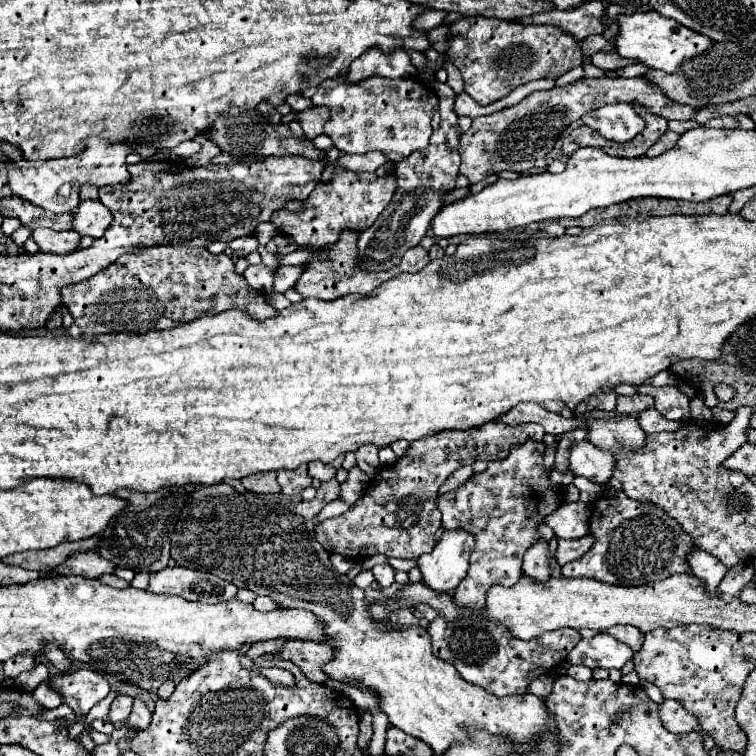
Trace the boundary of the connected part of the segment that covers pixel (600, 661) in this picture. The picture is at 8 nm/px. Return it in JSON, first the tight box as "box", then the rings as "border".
{"box":[568,632,634,668],"border":[[[600,632],[594,638],[582,638],[568,654],[568,662],[588,668],[622,668],[632,656],[634,652],[624,646],[624,642],[618,642],[610,634]]]}

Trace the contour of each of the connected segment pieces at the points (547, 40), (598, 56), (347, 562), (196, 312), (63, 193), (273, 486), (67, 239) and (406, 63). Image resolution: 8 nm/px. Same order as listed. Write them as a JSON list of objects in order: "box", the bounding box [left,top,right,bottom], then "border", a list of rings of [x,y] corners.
[{"box":[446,16,582,106],"border":[[[472,16],[456,20],[448,28],[460,32],[460,36],[448,40],[446,56],[462,72],[464,90],[482,106],[508,96],[520,84],[538,78],[560,78],[582,64],[578,40],[554,26],[522,26],[510,20]]]},{"box":[592,50,636,70],"border":[[[614,50],[614,52],[610,52],[610,54],[606,54],[606,52],[596,52],[596,54],[592,56],[592,64],[598,66],[598,68],[602,68],[602,70],[620,70],[620,68],[624,68],[624,66],[628,66],[628,64],[636,64],[636,62],[626,60],[626,58],[620,58],[618,52]]]},{"box":[330,554,354,574],"border":[[[330,554],[330,560],[334,564],[334,568],[340,572],[340,574],[348,574],[348,570],[354,566],[354,560],[346,558],[346,556],[340,556],[340,554]]]},{"box":[60,246,278,336],"border":[[[154,246],[140,250],[130,256],[122,256],[112,266],[104,268],[92,278],[86,278],[78,284],[68,284],[60,290],[62,302],[72,314],[74,322],[68,328],[68,334],[78,336],[96,336],[108,332],[128,332],[128,334],[146,334],[150,330],[170,330],[174,326],[186,324],[206,314],[220,314],[230,308],[248,312],[254,320],[266,320],[278,312],[268,304],[264,292],[248,286],[242,274],[236,274],[234,262],[226,254],[212,256],[206,248],[174,248],[174,246]]]},{"box":[8,138,130,214],"border":[[[92,138],[88,140],[88,148],[82,150],[76,156],[70,158],[58,158],[58,160],[46,160],[40,168],[18,168],[14,162],[8,162],[8,180],[10,188],[16,196],[46,208],[50,212],[62,214],[62,212],[74,212],[80,204],[78,188],[86,182],[102,188],[112,184],[128,182],[128,170],[126,170],[126,156],[130,154],[130,148],[126,142],[104,142],[104,138]]]},{"box":[242,472,280,494],"border":[[[262,472],[262,474],[242,478],[242,484],[244,484],[246,490],[258,492],[258,494],[276,494],[276,492],[280,492],[280,486],[276,482],[276,472]]]},{"box":[32,228,80,254],"border":[[[36,228],[32,238],[40,246],[40,252],[46,254],[70,254],[72,250],[80,248],[80,234],[74,230],[68,232],[54,232],[48,228]]]},{"box":[348,50,416,82],"border":[[[368,50],[352,62],[348,80],[358,82],[368,76],[384,76],[384,78],[404,78],[416,76],[416,68],[410,62],[410,56],[404,50],[392,50],[392,54],[384,54],[382,50]]]}]

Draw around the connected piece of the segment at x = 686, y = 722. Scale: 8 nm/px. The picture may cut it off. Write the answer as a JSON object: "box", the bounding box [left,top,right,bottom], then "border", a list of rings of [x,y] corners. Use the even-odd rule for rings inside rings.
{"box":[660,700,698,734],"border":[[[664,700],[660,704],[660,720],[668,732],[674,734],[688,734],[698,732],[698,722],[692,714],[688,714],[680,702],[676,700]]]}

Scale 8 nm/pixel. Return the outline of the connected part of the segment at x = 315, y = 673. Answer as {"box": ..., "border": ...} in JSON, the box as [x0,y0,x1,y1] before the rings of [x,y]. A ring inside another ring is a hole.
{"box":[280,640,332,682],"border":[[[288,640],[280,650],[280,658],[294,662],[302,674],[312,682],[326,682],[328,676],[322,672],[322,664],[332,658],[332,646],[326,642],[308,642],[308,640]]]}

